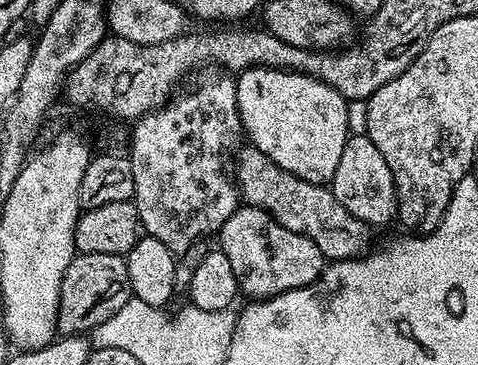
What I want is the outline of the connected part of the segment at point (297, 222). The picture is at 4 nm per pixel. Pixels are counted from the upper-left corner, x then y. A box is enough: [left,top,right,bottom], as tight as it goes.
[235,146,370,260]

